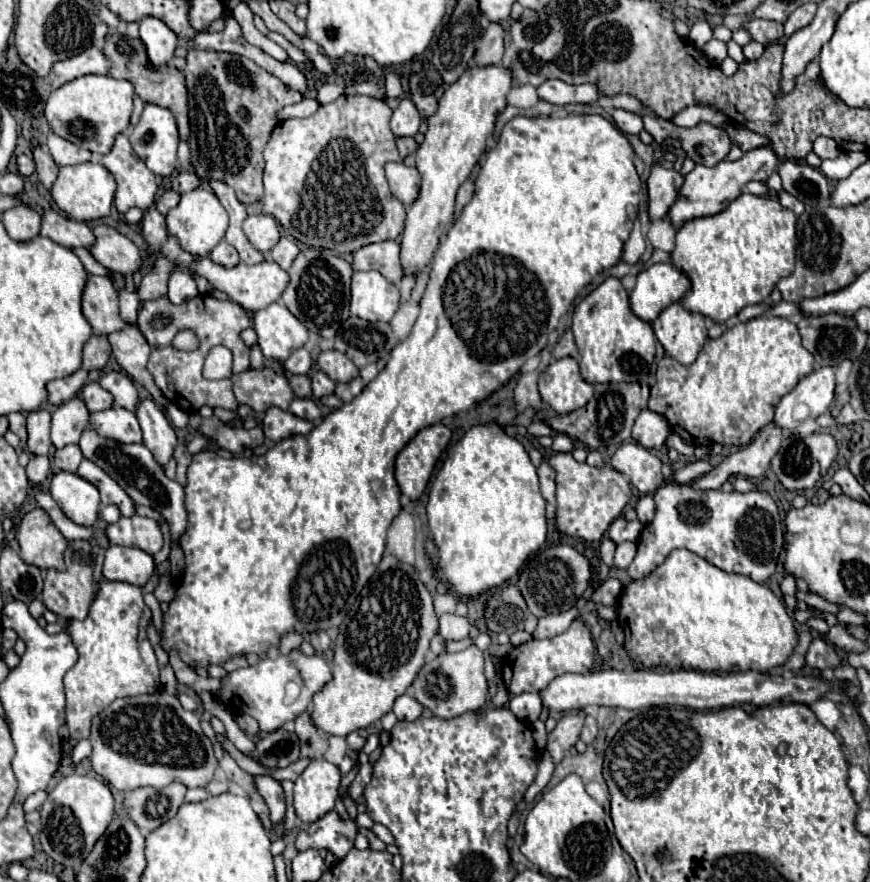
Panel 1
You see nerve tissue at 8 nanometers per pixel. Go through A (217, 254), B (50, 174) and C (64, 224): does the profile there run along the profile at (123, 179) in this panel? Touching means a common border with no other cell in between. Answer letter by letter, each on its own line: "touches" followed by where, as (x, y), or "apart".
A: apart
B: apart
C: apart

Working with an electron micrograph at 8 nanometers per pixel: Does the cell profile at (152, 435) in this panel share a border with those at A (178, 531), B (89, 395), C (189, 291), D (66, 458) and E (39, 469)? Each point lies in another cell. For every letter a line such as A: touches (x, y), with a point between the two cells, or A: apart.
A: touches (152, 455)
B: apart
C: apart
D: apart
E: apart

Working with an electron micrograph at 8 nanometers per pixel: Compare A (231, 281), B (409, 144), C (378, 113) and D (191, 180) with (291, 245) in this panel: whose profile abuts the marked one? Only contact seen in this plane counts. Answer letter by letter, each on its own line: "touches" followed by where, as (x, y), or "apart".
A: touches (277, 264)
B: apart
C: touches (294, 238)
D: apart

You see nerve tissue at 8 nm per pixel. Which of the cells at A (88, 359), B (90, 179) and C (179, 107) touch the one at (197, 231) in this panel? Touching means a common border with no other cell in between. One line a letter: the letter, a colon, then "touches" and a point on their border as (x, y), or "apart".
A: apart
B: apart
C: apart

